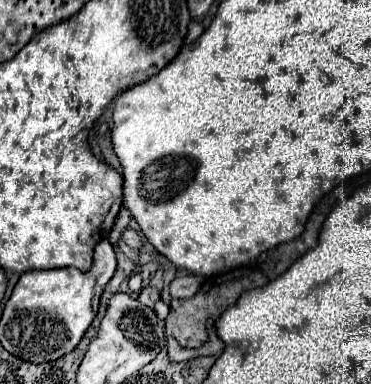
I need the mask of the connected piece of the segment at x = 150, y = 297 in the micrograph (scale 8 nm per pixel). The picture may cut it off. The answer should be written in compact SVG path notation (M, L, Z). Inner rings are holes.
M145 287L143 291L141 291L141 295L139 295L139 301L143 303L143 305L147 305L147 307L153 307L157 301L159 301L159 291L155 289L155 287Z

